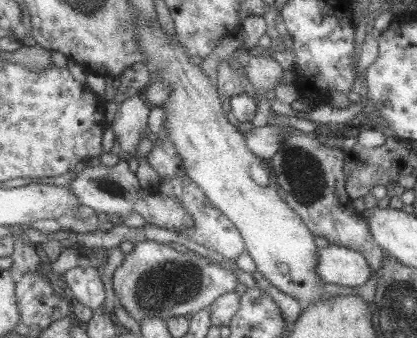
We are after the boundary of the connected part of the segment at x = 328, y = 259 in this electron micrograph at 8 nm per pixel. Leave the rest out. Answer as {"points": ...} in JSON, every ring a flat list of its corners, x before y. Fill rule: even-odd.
{"points":[[333,244,318,248,316,270,324,283,352,288,363,285,373,271,358,251]]}

